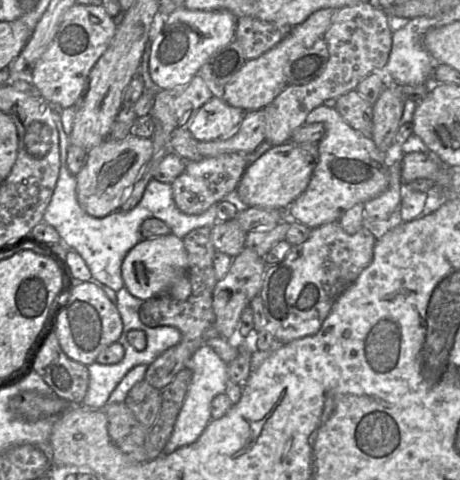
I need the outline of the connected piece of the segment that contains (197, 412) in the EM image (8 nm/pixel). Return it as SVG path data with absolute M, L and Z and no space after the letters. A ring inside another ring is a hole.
M208 346L200 347L187 362L193 375L188 387L182 408L178 414L173 432L162 453L169 454L175 450L194 443L211 421L211 404L215 396L226 393L226 383L229 379L227 363Z

